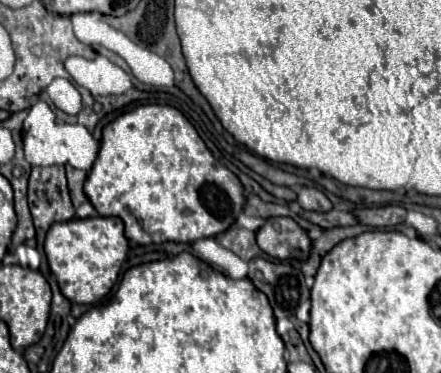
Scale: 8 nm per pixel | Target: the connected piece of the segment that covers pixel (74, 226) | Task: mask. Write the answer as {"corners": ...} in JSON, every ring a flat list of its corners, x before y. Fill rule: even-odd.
{"corners":[[87,217,53,223,45,239,45,255,57,277,61,293,81,305,89,305,105,297,117,283,121,265,127,257,129,243,123,235,123,223,117,217]]}

